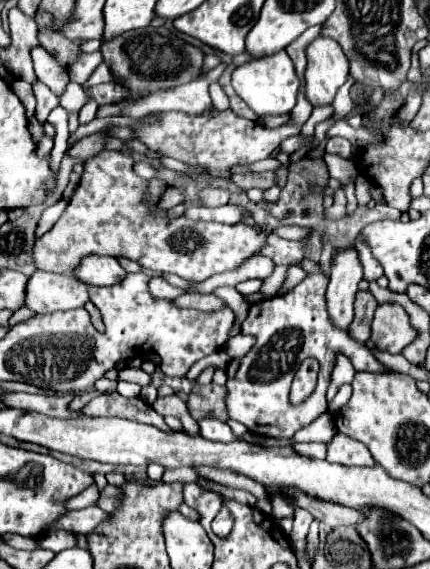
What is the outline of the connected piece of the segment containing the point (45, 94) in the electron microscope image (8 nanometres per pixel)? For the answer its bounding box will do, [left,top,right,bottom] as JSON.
[32,81,58,123]

